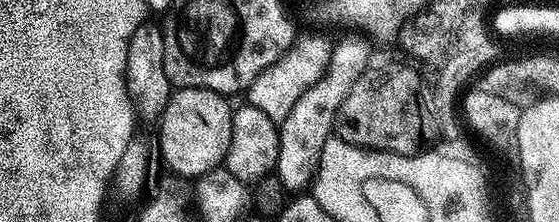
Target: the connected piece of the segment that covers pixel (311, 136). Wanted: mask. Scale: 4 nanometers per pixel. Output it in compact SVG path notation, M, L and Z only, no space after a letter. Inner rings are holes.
M352 34L333 43L324 74L296 100L288 116L279 123L280 150L277 153L274 173L280 178L285 191L303 191L300 189L305 185L307 187L313 181L313 174L318 168L319 154L332 136L340 104L351 91L352 85L371 65L368 42L370 40L365 35L362 36Z

